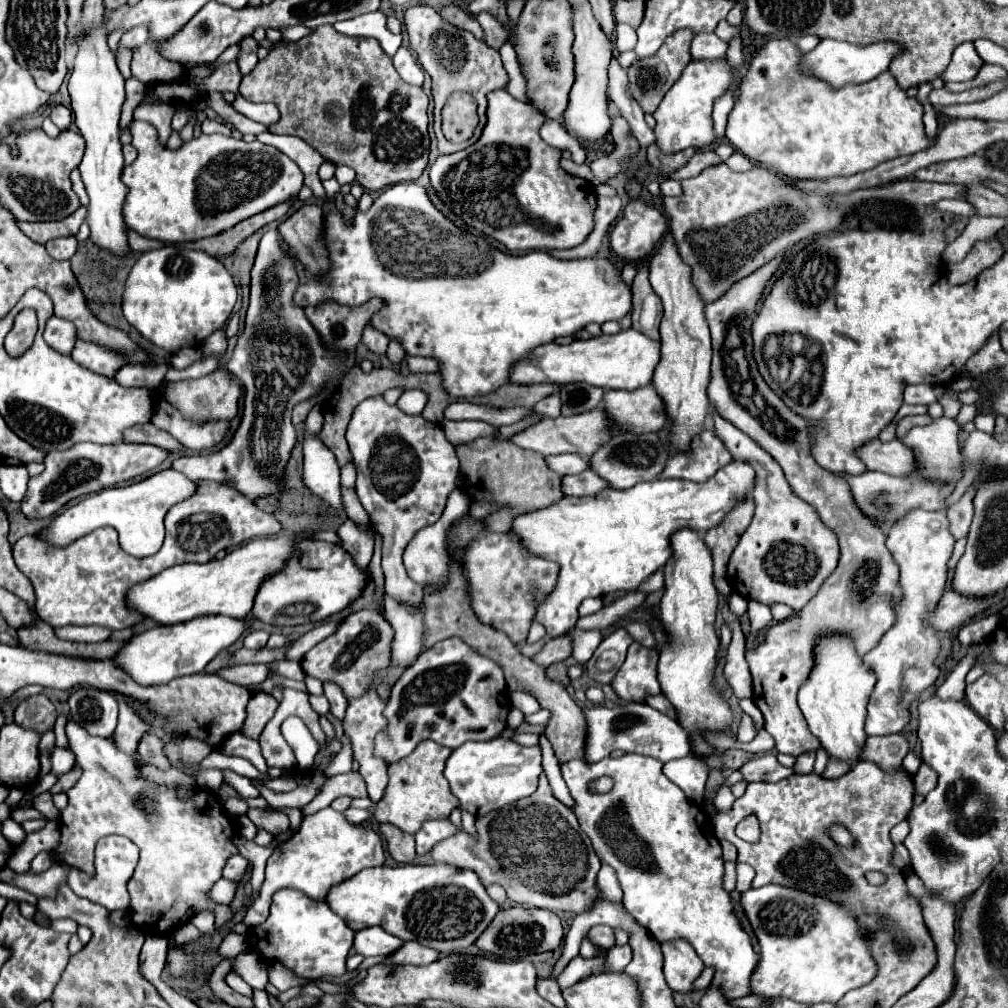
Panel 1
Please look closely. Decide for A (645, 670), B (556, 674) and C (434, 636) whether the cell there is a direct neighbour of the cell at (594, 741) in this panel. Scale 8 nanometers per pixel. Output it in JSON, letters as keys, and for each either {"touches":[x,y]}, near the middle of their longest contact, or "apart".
{"A":{"touches":[635,701]},"B":"apart","C":{"touches":[586,731]}}

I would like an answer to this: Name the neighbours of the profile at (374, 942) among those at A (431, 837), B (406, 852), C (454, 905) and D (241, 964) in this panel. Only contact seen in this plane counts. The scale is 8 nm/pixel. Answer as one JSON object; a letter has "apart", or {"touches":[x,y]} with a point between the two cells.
{"A":"apart","B":"apart","C":{"touches":[385,930]},"D":"apart"}

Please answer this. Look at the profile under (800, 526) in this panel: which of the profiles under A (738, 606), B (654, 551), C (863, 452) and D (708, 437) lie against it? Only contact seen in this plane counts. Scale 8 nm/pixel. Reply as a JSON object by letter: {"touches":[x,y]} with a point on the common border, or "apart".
{"A":{"touches":[741,595]},"B":{"touches":[752,467]},"C":"apart","D":{"touches":[722,441]}}

